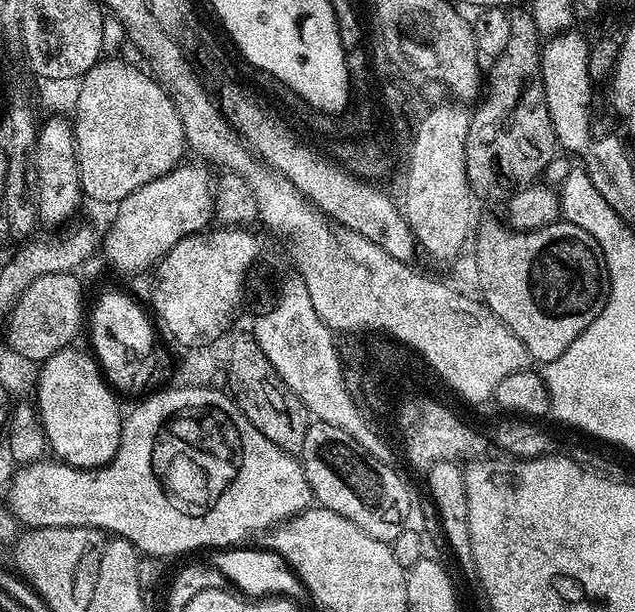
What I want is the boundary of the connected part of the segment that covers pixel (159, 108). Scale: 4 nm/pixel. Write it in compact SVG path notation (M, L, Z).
M110 56L99 60L87 73L89 78L78 102L78 121L72 124L78 153L78 178L82 182L82 193L89 201L91 198L94 202L117 204L136 192L136 188L175 170L187 157L184 124L180 124L180 112L176 112L176 104L167 96L165 88L145 69L137 70L121 62L118 56Z

